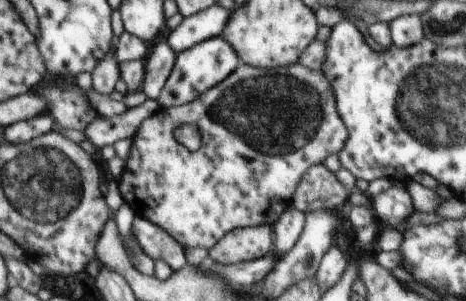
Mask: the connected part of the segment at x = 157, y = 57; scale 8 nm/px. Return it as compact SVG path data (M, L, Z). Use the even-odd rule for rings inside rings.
M167 43L154 45L154 51L147 55L145 60L145 76L141 90L147 99L156 100L160 97L164 84L175 64L176 54Z

